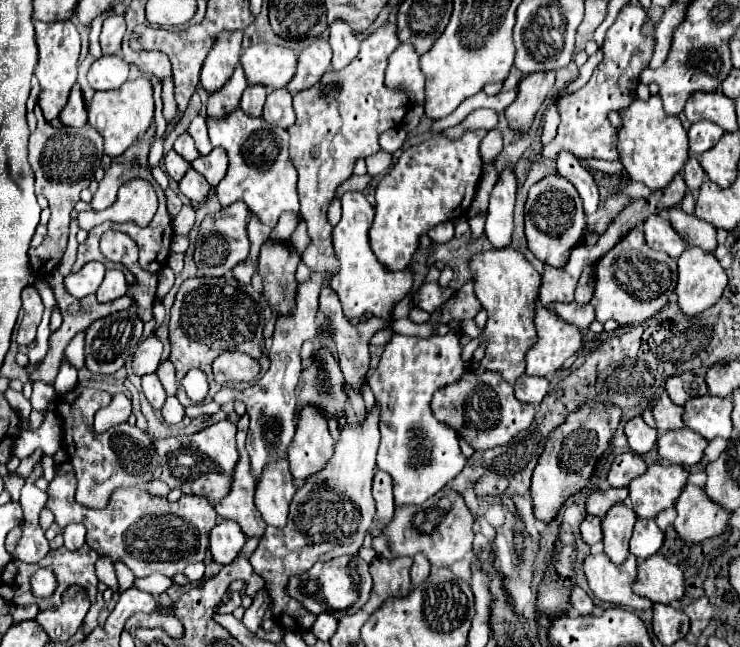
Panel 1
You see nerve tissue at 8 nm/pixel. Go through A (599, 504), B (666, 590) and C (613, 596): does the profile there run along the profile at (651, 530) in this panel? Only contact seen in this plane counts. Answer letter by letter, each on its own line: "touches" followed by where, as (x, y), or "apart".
A: apart
B: touches (649, 557)
C: touches (635, 556)

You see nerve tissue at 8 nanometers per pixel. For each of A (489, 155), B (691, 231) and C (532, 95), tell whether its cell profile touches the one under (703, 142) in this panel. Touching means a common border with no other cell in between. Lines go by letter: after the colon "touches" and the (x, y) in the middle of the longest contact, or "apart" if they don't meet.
A: apart
B: apart
C: apart

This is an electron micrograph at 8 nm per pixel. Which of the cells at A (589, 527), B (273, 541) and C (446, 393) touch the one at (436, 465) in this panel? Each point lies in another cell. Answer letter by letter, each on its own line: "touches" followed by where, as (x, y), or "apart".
A: apart
B: touches (379, 434)
C: touches (432, 410)

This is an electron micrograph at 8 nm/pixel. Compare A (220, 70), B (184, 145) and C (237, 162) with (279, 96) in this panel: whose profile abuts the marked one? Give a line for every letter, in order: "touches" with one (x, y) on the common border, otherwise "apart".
A: apart
B: apart
C: touches (273, 123)

